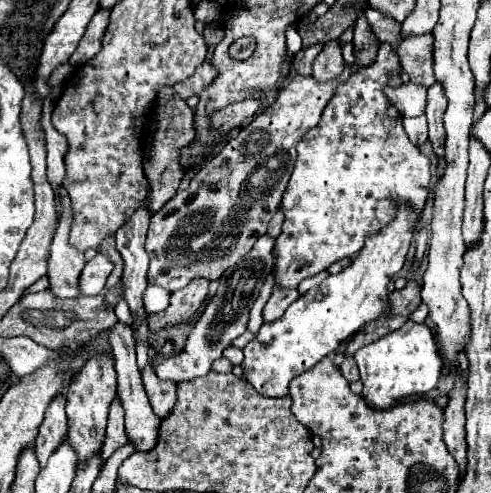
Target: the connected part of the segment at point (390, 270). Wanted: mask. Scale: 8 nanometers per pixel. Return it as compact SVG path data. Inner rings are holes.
M398 211L390 225L366 239L362 251L344 271L330 275L320 287L310 289L294 301L282 319L264 323L256 339L244 347L242 369L246 381L266 397L286 397L294 377L336 351L336 347L360 327L384 315L388 311L388 284L406 263L406 253L418 223L420 215L414 215L414 211Z

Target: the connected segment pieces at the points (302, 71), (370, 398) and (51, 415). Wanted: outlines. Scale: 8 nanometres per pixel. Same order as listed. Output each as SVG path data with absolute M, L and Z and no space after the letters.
M310 45L306 49L302 49L296 59L294 59L294 67L298 71L298 75L304 75L304 77L310 77L312 75L312 63L316 59L316 55L322 51L322 45Z
M406 321L398 331L374 341L354 355L362 381L362 399L374 409L390 409L410 395L428 393L436 387L442 375L442 359L438 355L438 345L424 323Z
M58 395L46 409L44 421L40 425L40 433L36 437L36 457L40 467L46 467L48 457L62 445L66 439L66 397Z

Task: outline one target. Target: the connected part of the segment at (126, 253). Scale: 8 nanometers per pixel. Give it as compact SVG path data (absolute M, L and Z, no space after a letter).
M144 201L138 207L138 211L116 233L116 251L122 255L122 261L124 261L124 269L122 269L122 285L126 287L124 297L130 305L130 311L140 315L140 323L136 329L140 339L148 337L146 313L142 307L142 293L148 287L146 283L148 255L144 249L148 223L150 223L148 201Z

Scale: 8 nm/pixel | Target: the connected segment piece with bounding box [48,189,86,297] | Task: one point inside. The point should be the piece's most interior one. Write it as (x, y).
(65, 265)

